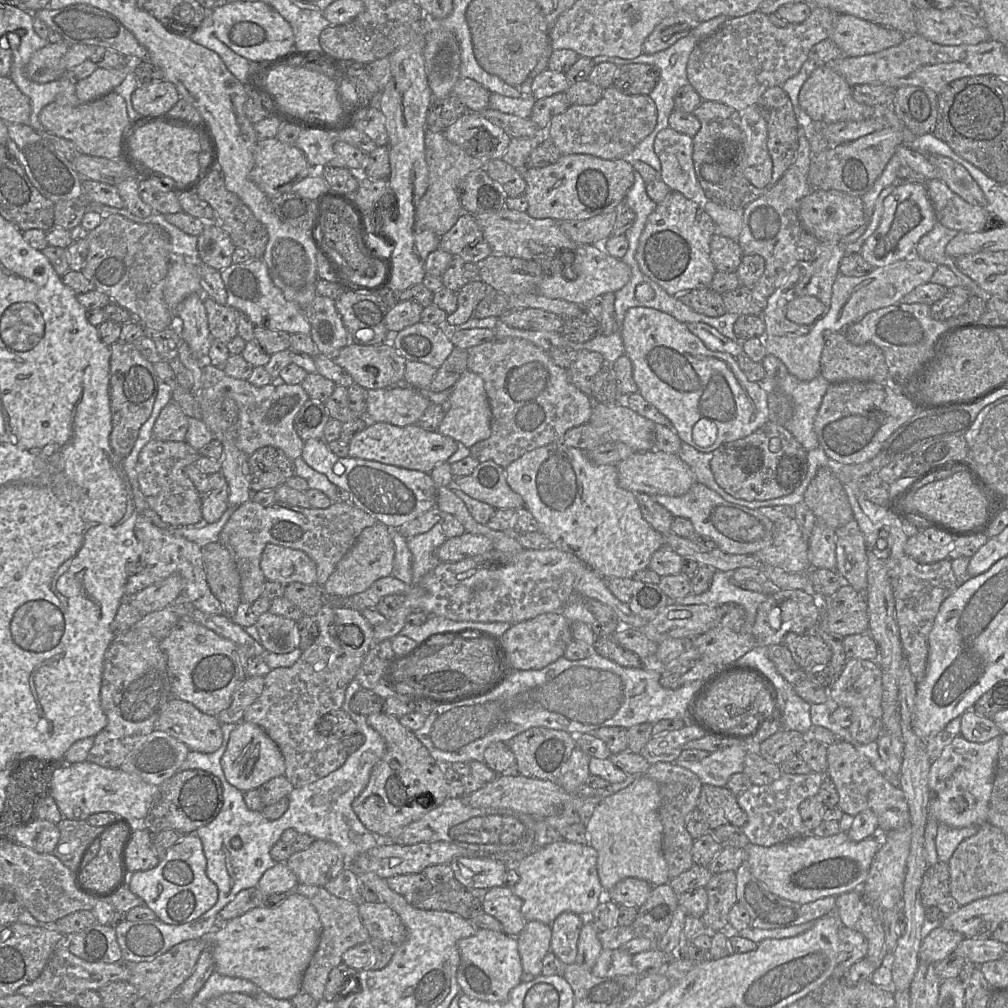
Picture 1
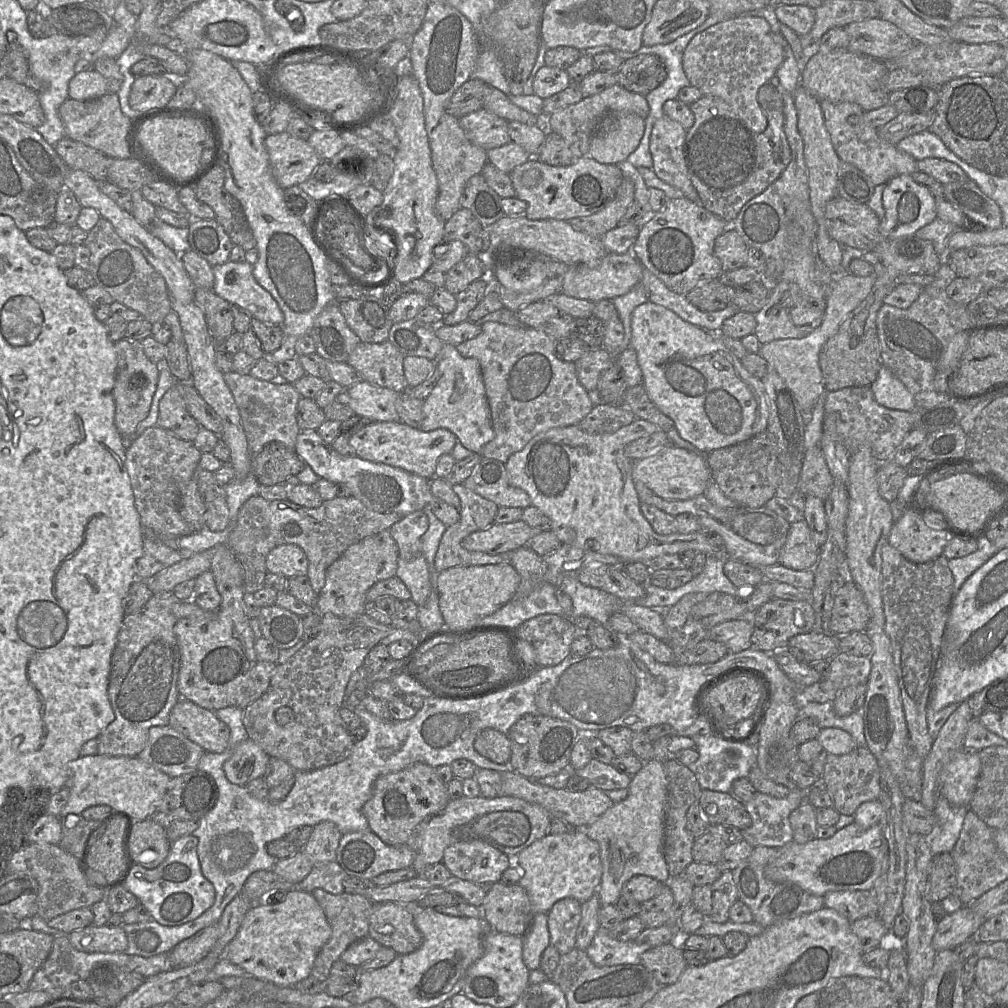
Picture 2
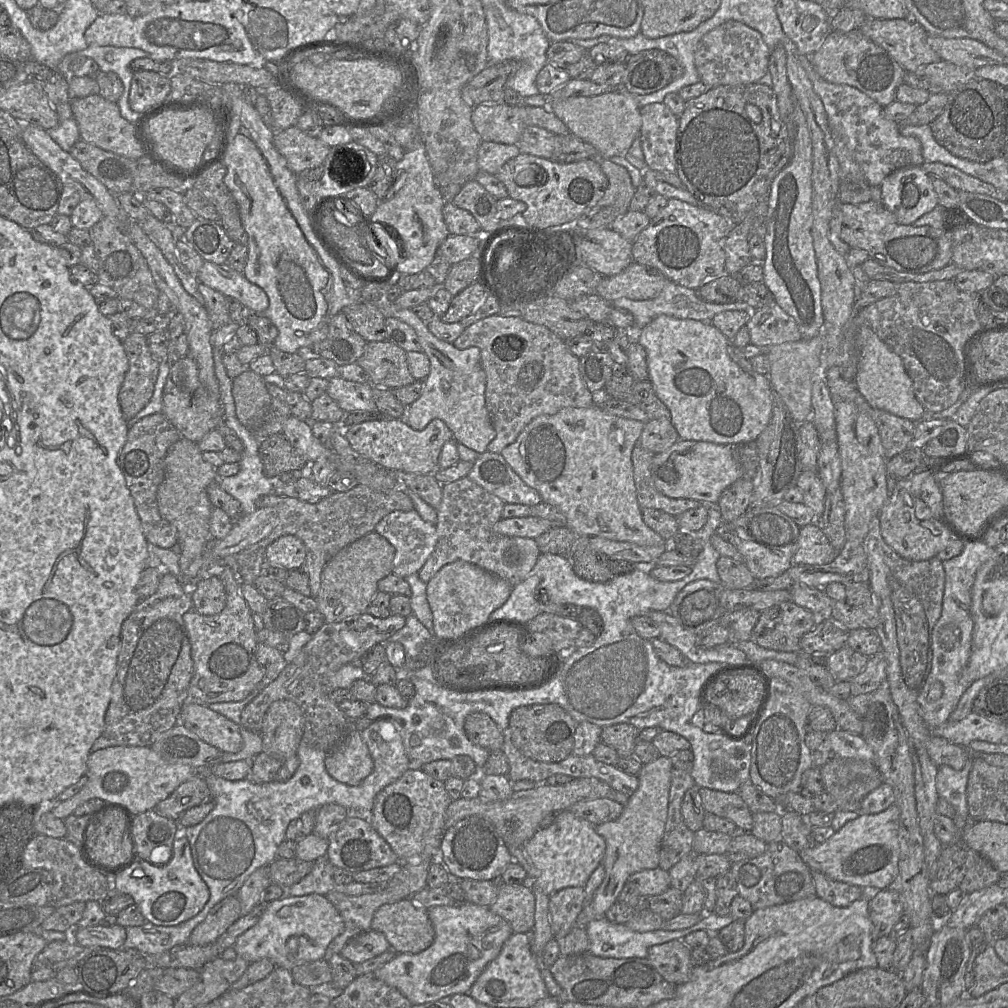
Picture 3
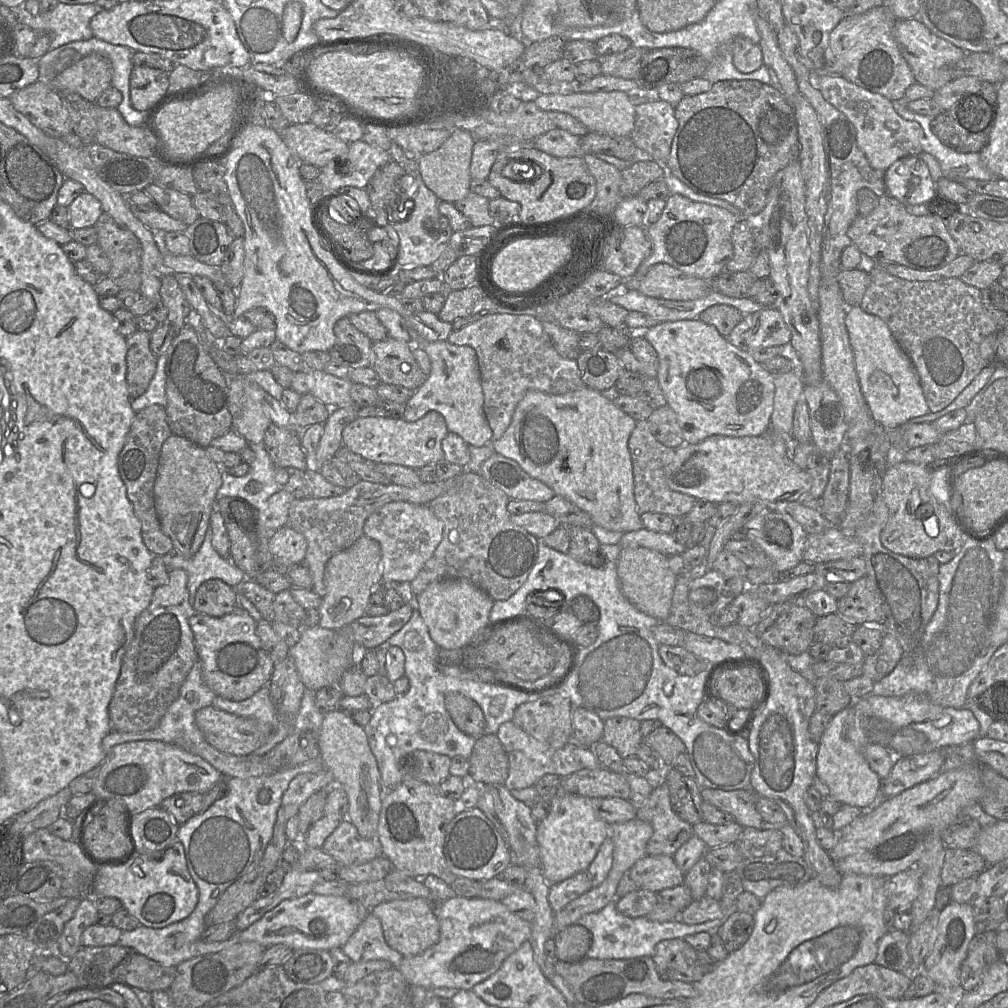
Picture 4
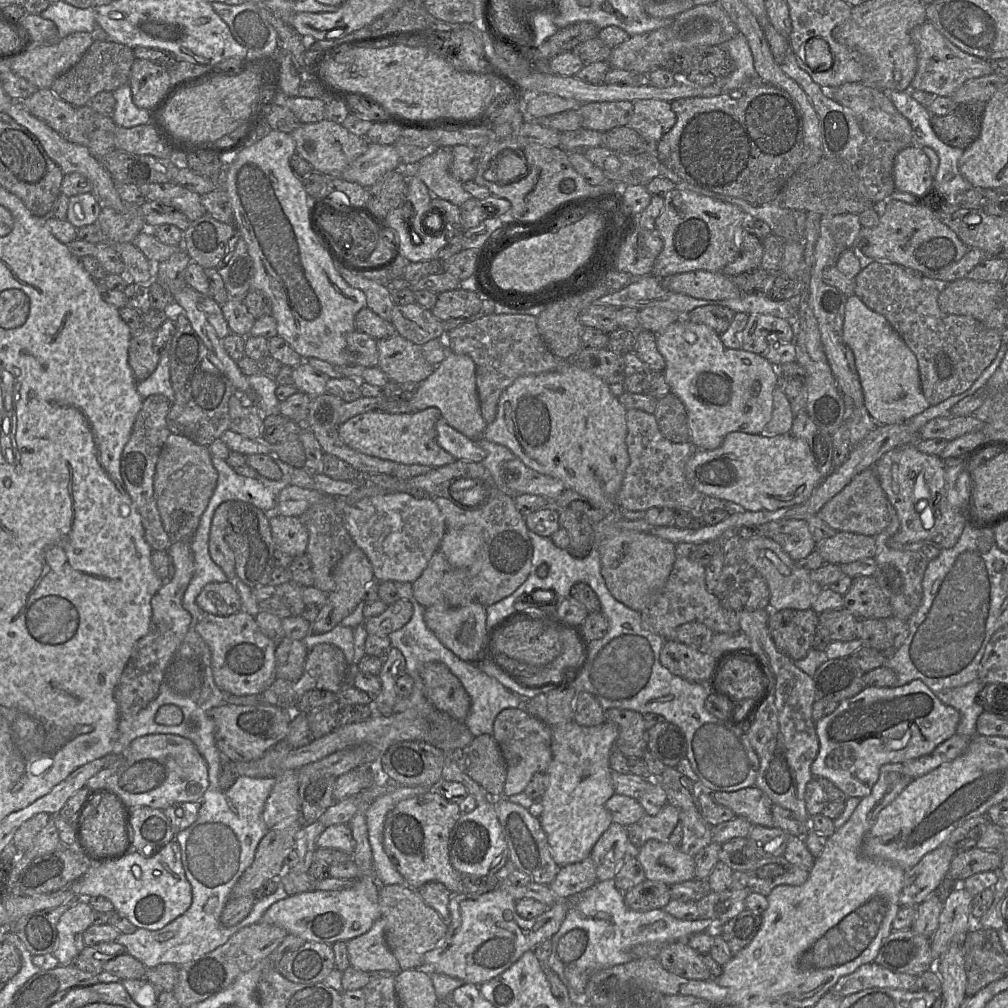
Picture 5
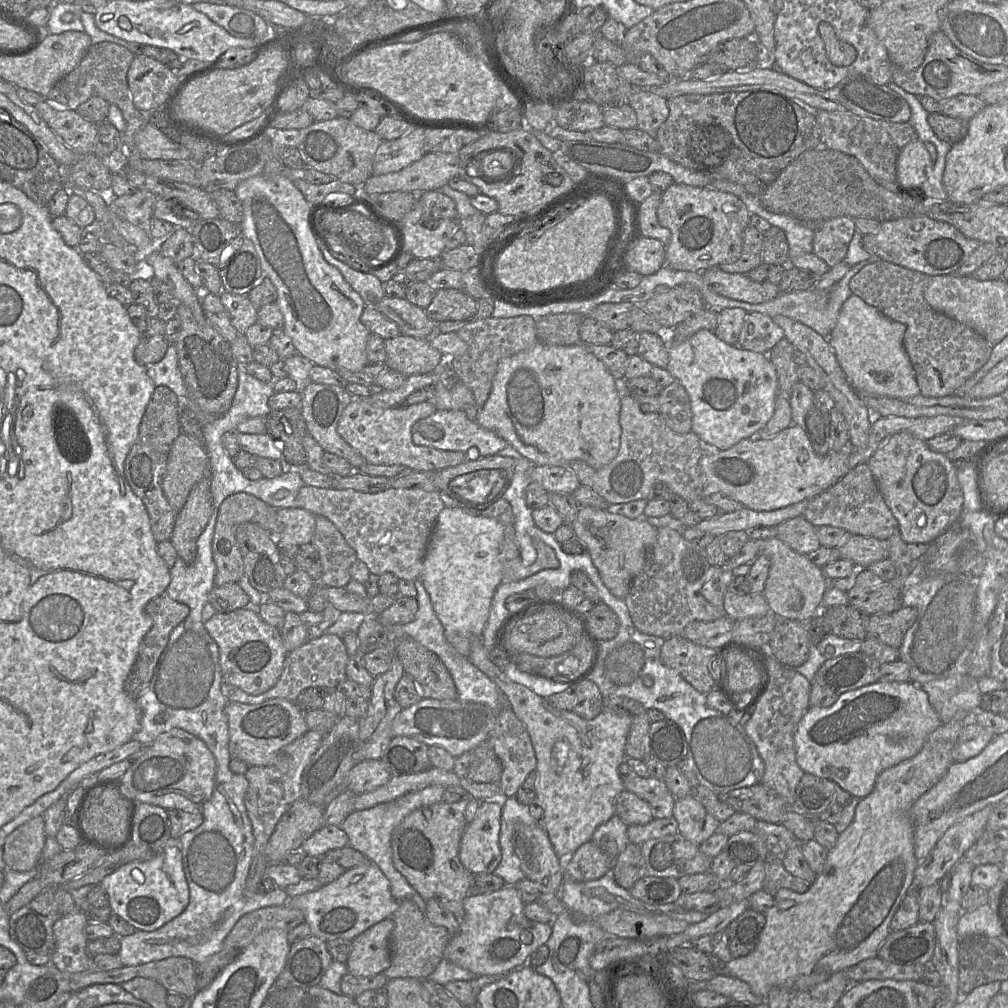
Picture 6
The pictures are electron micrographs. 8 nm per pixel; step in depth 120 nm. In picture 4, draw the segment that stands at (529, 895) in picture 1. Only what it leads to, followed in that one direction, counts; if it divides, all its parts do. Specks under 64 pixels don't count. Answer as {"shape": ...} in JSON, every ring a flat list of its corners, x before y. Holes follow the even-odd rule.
{"shape":[[556,794,549,805,548,815,537,825,536,839,541,869,546,881,551,885,587,871,601,844,610,836,610,827,596,815,593,798,576,794]]}

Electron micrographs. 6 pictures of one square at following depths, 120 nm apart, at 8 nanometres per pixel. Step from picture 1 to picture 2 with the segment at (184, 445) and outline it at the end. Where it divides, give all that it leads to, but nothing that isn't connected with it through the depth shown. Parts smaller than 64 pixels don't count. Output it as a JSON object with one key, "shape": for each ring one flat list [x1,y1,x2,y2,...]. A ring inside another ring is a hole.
{"shape":[[158,425,147,428,126,449,124,465,144,530,177,538,195,532,180,514,180,492,199,468,201,454,193,442,182,440]]}

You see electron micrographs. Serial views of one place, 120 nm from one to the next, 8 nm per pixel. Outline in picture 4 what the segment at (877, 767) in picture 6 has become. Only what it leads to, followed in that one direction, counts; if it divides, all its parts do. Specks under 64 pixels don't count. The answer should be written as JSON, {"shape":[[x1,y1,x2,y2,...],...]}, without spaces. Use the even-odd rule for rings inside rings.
{"shape":[[908,693,903,696,893,697,867,695,859,699,854,699,849,706,832,716,823,732,817,754,816,776,829,787,831,797,837,802,856,806,862,810,868,810,878,802,878,794,882,784,881,779,870,768,863,755,864,748,870,743,868,737,868,720,870,718,879,718,897,729,910,727,916,731,922,732,935,749,959,746,973,742,979,737,979,722,972,711,966,708,955,709,940,706,932,702,925,694]]}

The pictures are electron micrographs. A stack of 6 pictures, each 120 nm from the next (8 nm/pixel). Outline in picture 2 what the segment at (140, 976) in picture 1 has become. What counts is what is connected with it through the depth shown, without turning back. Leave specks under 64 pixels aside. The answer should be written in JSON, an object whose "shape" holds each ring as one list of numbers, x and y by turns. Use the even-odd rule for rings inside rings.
{"shape":[[216,923,180,942,169,952,171,968,181,968,197,963,211,951,218,938,219,928]]}

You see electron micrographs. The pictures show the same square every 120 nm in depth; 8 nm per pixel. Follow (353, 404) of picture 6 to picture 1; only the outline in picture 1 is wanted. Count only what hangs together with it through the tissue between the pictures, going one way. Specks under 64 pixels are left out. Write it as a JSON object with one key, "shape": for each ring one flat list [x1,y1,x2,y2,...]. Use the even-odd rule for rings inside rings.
{"shape":[[369,422,369,425,350,441,348,447,351,458,430,473,437,465,448,461,457,451,458,442,438,431,427,431,417,424,399,427,385,422]]}

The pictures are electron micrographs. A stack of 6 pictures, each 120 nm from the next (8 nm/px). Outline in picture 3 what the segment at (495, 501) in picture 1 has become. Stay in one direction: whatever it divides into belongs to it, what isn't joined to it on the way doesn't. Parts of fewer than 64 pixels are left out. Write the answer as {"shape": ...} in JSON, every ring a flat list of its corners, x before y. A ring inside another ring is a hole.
{"shape":[[487,450,481,454,467,477,505,503,532,507,542,502,539,493,528,486,498,453]]}

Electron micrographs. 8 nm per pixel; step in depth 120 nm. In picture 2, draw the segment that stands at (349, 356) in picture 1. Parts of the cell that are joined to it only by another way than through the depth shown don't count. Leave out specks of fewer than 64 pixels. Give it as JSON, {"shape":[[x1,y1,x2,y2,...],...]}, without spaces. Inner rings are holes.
{"shape":[[388,340,382,343,360,341,346,363,359,372,363,381,403,393,408,388,404,357]]}

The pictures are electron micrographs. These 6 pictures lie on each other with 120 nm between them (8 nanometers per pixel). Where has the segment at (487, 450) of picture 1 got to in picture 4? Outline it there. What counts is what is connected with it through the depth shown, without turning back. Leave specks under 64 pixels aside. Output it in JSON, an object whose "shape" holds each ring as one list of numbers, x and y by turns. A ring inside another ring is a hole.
{"shape":[[489,314,451,332,448,342,471,346,477,355,484,413,492,429,491,443,505,433,515,408,529,390,561,395,584,386,576,359,563,358,555,349,542,322,532,315]]}

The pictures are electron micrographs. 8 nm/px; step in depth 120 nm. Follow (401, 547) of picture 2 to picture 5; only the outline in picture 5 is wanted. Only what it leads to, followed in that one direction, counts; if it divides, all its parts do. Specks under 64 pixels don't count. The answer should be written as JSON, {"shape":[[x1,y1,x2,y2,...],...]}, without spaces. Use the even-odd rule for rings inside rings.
{"shape":[[387,492,363,498,352,505,343,505,343,519,355,546,367,555,375,579,381,582,415,582,439,550,447,531,445,518,433,497,417,497,406,492]]}

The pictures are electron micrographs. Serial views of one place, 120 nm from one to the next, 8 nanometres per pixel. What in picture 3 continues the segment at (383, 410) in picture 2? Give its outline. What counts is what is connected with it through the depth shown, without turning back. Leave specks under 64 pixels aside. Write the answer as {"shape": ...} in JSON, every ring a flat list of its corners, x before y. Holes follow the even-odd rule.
{"shape":[[337,375,328,380,326,393,346,414,377,412,371,383,353,382]]}

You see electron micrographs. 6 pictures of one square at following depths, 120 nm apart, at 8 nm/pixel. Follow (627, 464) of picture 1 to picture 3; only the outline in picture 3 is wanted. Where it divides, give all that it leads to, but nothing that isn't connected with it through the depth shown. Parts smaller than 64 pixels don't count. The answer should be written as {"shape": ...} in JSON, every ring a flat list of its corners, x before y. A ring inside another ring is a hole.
{"shape":[[678,440,653,457,650,470,655,488,669,498,693,499,701,504,716,505,723,491,741,475,735,447,704,441]]}

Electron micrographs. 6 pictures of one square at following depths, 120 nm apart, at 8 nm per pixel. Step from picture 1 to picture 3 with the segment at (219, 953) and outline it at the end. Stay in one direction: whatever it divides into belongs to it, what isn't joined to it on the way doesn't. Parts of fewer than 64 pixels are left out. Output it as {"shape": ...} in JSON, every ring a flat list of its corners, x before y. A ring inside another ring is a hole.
{"shape":[[285,894,281,899,265,903,259,921,241,934,233,947,249,963,267,958,275,967,290,971,303,963,323,959,329,944,343,931,344,921,325,895]]}

